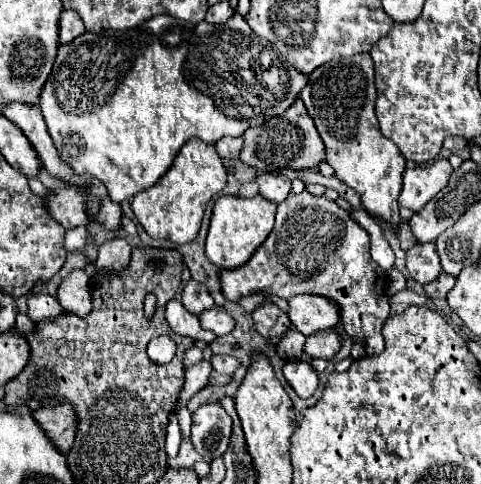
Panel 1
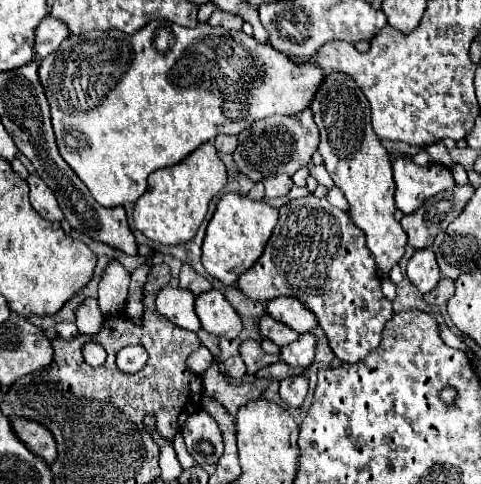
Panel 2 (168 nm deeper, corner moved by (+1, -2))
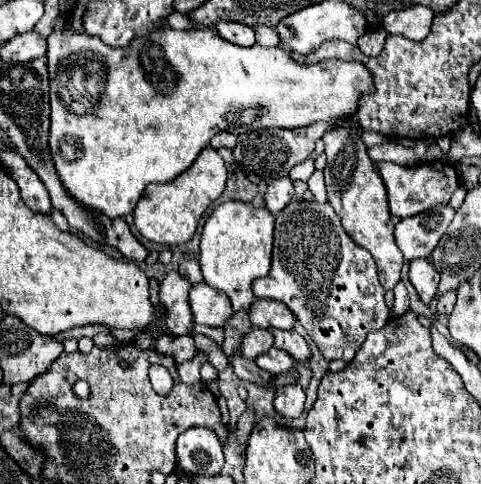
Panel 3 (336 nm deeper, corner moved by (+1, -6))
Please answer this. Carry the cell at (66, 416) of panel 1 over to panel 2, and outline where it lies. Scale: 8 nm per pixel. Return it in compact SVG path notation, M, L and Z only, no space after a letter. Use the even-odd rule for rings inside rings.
M13 416L11 418L11 428L15 432L15 436L35 454L41 456L41 460L45 460L47 464L53 464L55 456L57 456L57 446L55 440L51 436L51 432L47 428L43 428L37 422Z

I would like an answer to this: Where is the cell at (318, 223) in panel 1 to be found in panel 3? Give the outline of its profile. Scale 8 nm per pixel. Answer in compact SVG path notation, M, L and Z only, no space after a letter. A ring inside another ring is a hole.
M291 200L287 208L277 214L271 270L265 278L257 278L253 282L253 294L257 298L279 300L289 310L293 310L299 324L313 338L325 360L353 360L357 348L365 342L365 336L383 328L389 320L389 308L383 300L385 288L377 280L373 256L369 256L365 248L355 244L355 240L343 230L337 212L329 204L319 204L313 200Z

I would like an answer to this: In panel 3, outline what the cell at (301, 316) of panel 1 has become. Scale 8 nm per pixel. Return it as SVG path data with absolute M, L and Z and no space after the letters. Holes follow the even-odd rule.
M255 300L249 308L249 318L257 328L293 330L297 324L297 316L277 300Z

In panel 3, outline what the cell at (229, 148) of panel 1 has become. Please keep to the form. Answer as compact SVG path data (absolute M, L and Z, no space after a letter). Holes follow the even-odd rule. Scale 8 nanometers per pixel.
M221 132L221 134L217 134L217 136L211 140L211 146L213 146L215 150L221 148L221 146L233 150L233 148L235 148L235 136L229 134L229 132Z

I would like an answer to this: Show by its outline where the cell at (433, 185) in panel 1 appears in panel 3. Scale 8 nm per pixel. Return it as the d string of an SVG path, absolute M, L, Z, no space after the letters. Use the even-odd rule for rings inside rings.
M437 160L437 162L423 162L417 166L399 166L393 162L379 162L377 170L387 186L387 198L389 198L389 210L393 216L409 218L413 214L419 214L431 206L447 204L453 196L455 188L459 186L459 178L453 166Z

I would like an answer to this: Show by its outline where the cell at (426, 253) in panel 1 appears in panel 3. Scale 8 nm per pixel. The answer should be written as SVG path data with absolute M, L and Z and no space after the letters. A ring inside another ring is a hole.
M427 258L413 260L411 268L409 268L409 280L415 286L419 298L425 304L429 304L439 286L439 276L437 276L437 270L433 268L431 260L427 260Z

